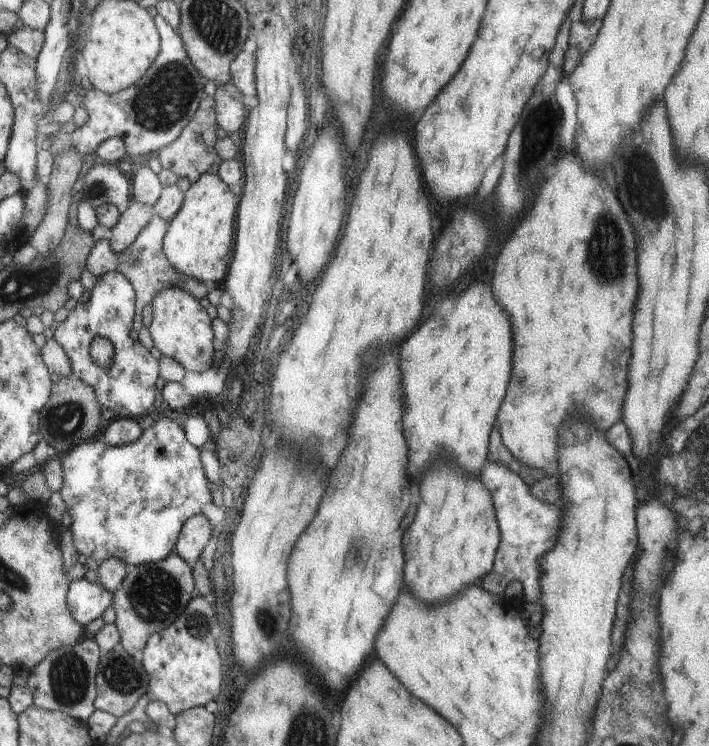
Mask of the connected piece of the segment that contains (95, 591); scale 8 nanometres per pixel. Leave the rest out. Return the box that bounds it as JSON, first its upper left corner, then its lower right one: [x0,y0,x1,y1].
[68,577,114,627]

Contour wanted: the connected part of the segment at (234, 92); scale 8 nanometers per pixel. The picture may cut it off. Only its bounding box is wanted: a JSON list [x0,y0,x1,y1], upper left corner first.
[213,82,249,135]

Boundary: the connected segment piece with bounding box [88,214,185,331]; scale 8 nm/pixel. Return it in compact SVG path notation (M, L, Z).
M154 215L151 218L151 222L148 222L143 232L136 237L131 246L118 254L109 252L108 239L99 240L99 242L92 248L91 254L88 254L88 270L96 278L100 278L107 272L114 271L124 274L126 278L135 287L135 318L134 328L138 331L142 326L142 310L148 304L151 304L154 297L161 291L170 288L177 287L178 281L185 276L182 275L172 263L166 257L163 251L163 237L169 227L169 222L163 220L158 215Z

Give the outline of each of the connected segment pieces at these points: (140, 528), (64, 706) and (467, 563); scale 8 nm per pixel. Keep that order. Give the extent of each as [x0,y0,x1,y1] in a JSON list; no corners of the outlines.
[[59,418,212,566],[27,635,102,722],[404,458,502,606]]

